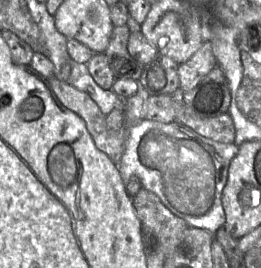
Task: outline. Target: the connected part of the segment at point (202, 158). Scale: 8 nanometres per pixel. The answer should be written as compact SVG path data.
M143 119L127 126L127 139L118 167L124 184L131 177L137 177L143 188L156 194L164 206L185 220L189 227L203 228L214 235L226 220L222 191L228 179L230 162L238 149L239 146L234 143L217 142L176 121L161 123Z

